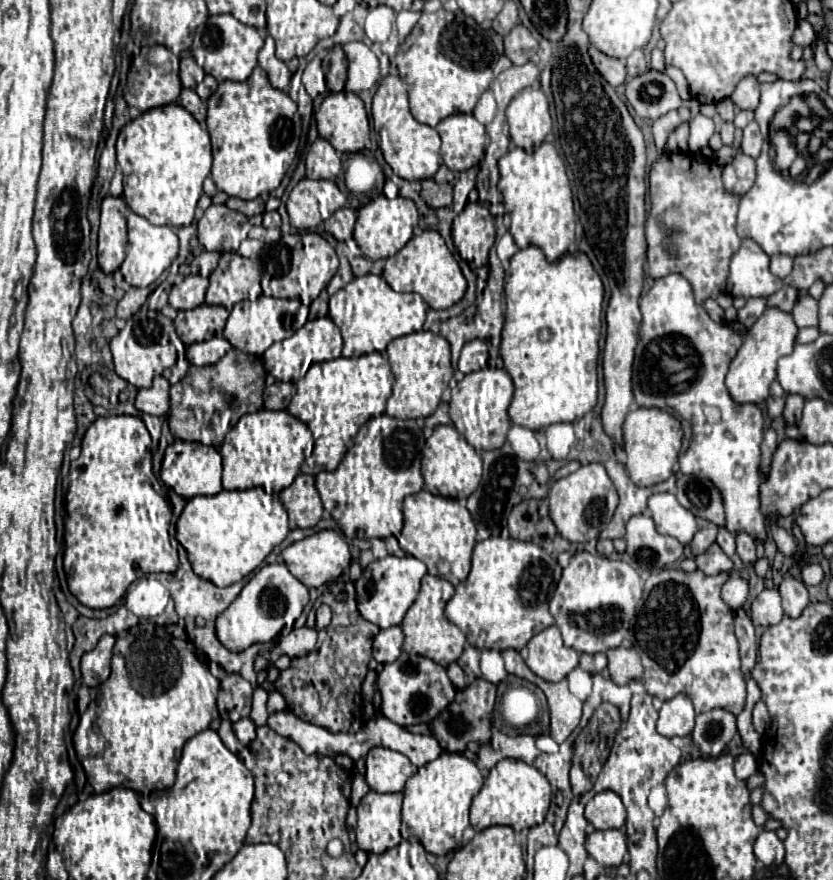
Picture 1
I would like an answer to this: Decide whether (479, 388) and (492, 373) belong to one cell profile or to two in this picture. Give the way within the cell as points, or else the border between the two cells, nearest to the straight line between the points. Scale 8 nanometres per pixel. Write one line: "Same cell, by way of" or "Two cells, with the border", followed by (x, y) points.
Same cell, by way of (488, 383)

